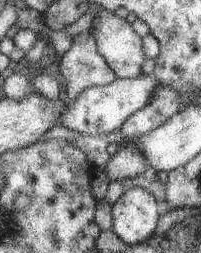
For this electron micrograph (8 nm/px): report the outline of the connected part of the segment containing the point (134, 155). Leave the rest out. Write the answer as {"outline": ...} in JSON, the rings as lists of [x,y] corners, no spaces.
{"outline":[[[123,144],[121,151],[114,155],[105,172],[112,181],[133,178],[149,167],[149,160],[141,148],[135,149],[133,144]]]}

